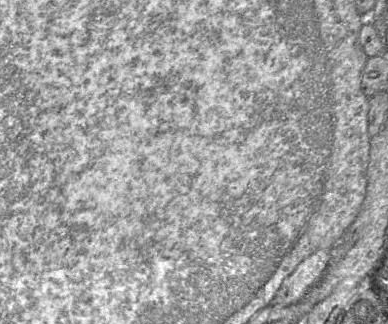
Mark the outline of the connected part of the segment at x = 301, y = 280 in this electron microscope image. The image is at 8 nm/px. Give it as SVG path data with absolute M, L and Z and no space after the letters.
M321 249L308 256L283 281L271 304L287 306L298 302L324 274L330 249Z

